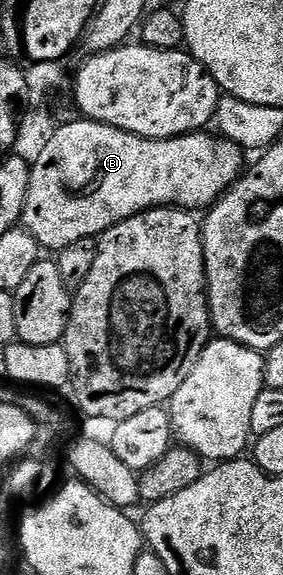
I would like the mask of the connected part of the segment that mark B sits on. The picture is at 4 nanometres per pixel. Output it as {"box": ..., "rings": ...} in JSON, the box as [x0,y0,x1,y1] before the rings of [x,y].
{"box":[22,118,244,254],"rings":[[[78,118],[71,120],[68,124],[60,123],[55,129],[52,138],[46,143],[45,150],[37,158],[35,163],[31,164],[31,177],[29,178],[29,194],[25,198],[25,210],[23,211],[22,227],[30,232],[31,237],[39,244],[40,249],[47,250],[52,248],[52,253],[58,254],[63,248],[71,246],[73,242],[91,237],[98,238],[103,233],[108,232],[113,226],[117,226],[125,218],[136,216],[142,212],[148,212],[151,208],[161,208],[164,206],[178,206],[184,210],[196,210],[195,208],[210,209],[211,205],[239,179],[244,171],[243,156],[244,149],[232,140],[220,138],[218,135],[206,136],[206,131],[200,130],[190,132],[188,136],[175,136],[171,140],[142,140],[139,136],[134,136],[131,132],[126,132],[120,128],[114,128],[108,124],[102,124],[96,120]]]}

